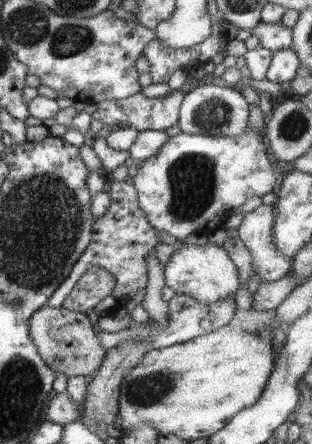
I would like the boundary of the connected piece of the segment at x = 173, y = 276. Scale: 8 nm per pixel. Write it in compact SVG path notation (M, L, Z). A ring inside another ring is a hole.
M184 244L182 249L172 253L170 261L164 266L164 277L165 285L171 287L176 294L194 296L203 305L235 296L242 286L240 273L228 253L222 247L211 244L204 247Z

